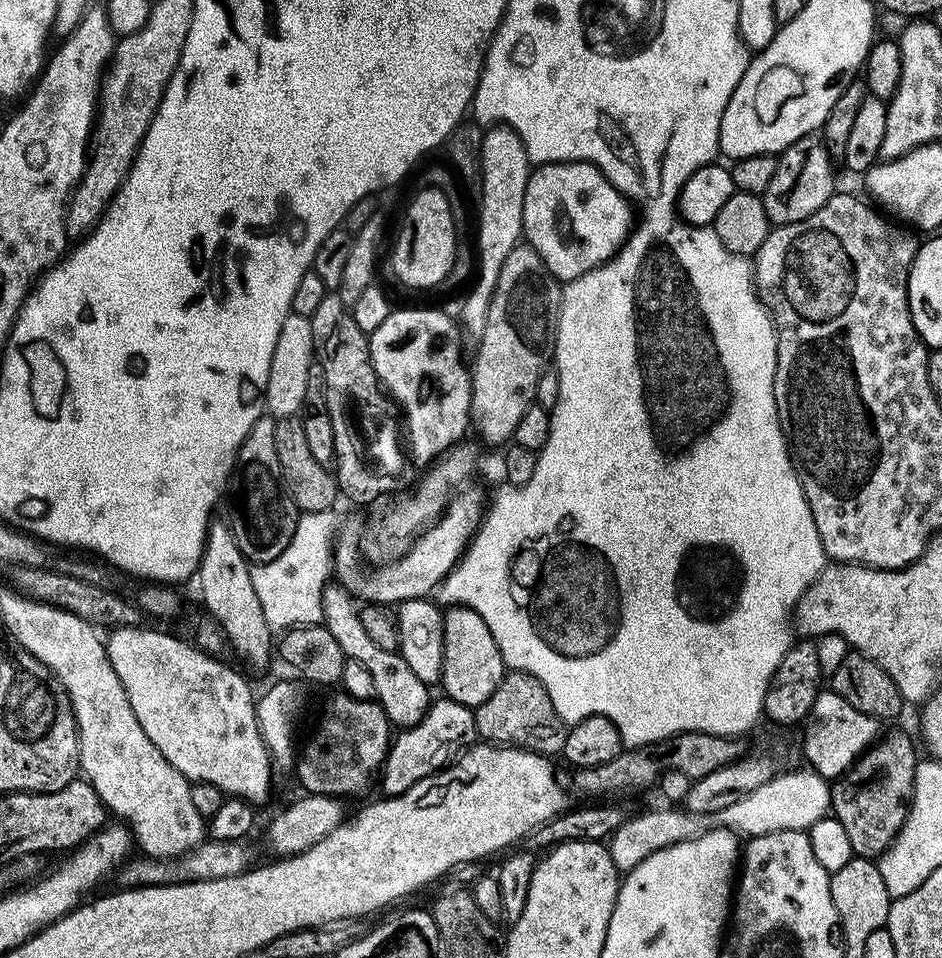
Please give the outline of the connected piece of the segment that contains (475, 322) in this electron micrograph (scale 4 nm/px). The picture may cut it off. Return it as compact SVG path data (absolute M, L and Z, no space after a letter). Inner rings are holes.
M492 126L484 133L482 154L482 186L478 193L480 199L480 228L478 224L478 276L480 281L471 285L472 293L464 300L464 324L472 334L479 334L486 326L486 314L498 282L498 270L506 262L506 254L521 243L524 227L522 226L522 202L526 198L526 182L530 171L530 161L522 146L522 138L507 126Z

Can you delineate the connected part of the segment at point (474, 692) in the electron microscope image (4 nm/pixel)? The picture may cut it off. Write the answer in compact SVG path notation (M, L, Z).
M452 606L444 612L444 649L442 650L442 674L439 687L444 688L443 695L454 702L462 702L462 706L475 710L498 690L506 675L506 665L502 658L502 650L498 642L494 642L494 634L490 634L490 626L482 622L482 618L473 608Z

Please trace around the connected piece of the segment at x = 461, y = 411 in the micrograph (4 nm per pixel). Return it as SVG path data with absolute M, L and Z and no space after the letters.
M400 308L389 311L386 322L368 338L370 358L383 391L404 407L408 419L406 444L420 470L439 460L470 432L472 377L460 353L458 324L457 328L446 313L436 308Z

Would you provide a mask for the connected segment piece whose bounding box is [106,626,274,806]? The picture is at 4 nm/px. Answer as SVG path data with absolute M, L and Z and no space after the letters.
M142 626L113 627L107 634L110 666L114 666L114 674L118 674L122 690L130 698L134 718L146 730L146 738L162 750L162 758L190 782L210 782L222 789L225 797L246 800L253 806L266 803L272 792L274 765L258 730L257 697L254 692L252 696L251 686L234 669L219 664L215 655L199 652L176 636Z

